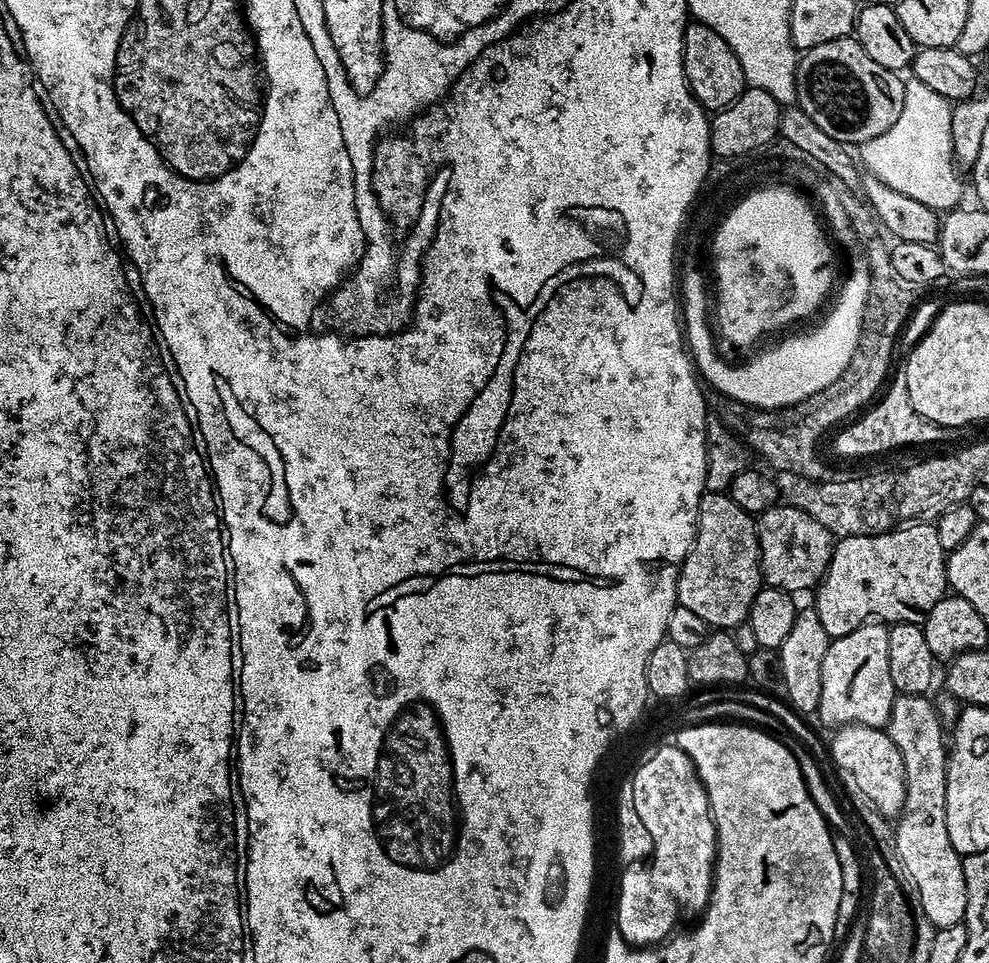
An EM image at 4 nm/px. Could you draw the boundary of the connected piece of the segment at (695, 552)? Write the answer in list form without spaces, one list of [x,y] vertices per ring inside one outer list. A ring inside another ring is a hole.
[[[705,491],[700,500],[698,522],[696,523],[696,537],[692,549],[680,567],[678,582],[676,583],[676,602],[686,606],[693,614],[698,614],[702,622],[706,622],[712,630],[734,630],[745,623],[750,614],[750,606],[762,587],[760,575],[760,547],[756,534],[756,522],[753,513],[742,510],[738,502],[727,492]]]

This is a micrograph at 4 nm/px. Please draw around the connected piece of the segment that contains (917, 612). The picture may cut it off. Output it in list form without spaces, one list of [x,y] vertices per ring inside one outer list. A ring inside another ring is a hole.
[[[909,522],[903,526],[897,526],[886,532],[878,532],[875,536],[841,536],[835,541],[832,549],[832,557],[828,563],[828,568],[824,572],[824,578],[820,581],[815,589],[816,601],[814,607],[818,614],[818,619],[822,622],[823,628],[829,638],[845,636],[850,634],[850,630],[854,630],[860,624],[867,624],[873,620],[876,622],[887,622],[893,624],[920,624],[928,611],[934,607],[949,591],[948,587],[948,561],[946,553],[942,550],[942,546],[938,542],[938,530],[935,523],[932,522]]]

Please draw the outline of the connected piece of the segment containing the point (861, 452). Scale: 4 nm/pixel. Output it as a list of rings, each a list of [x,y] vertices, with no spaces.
[[[897,367],[889,383],[886,396],[876,405],[871,405],[850,423],[843,425],[836,433],[834,440],[835,452],[844,458],[866,458],[882,453],[884,450],[902,448],[904,446],[922,446],[932,442],[946,442],[956,440],[962,435],[961,429],[944,427],[922,418],[912,404],[904,397],[905,370]]]

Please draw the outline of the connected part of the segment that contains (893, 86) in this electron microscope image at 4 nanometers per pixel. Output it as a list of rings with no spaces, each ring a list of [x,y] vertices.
[[[855,35],[822,42],[822,46],[814,46],[800,57],[794,64],[794,100],[823,133],[847,146],[863,146],[870,138],[886,134],[898,122],[904,101],[904,80],[886,70],[886,66],[878,66],[862,50]]]

